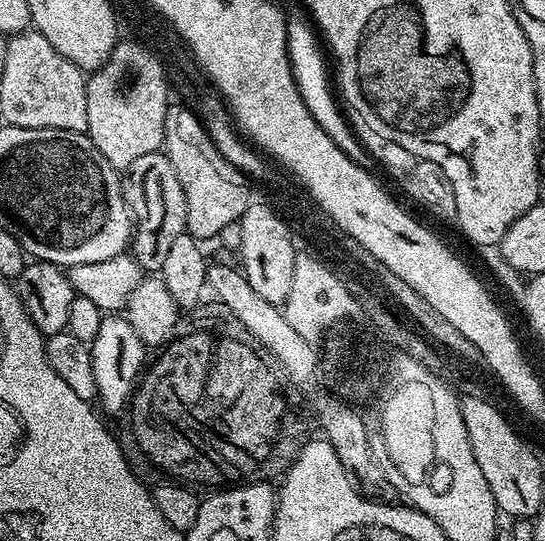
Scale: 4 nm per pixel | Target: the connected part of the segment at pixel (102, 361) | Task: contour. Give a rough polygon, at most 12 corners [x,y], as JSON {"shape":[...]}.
{"shape":[[118,312],[89,343],[97,401],[127,409],[147,361],[136,328]]}

